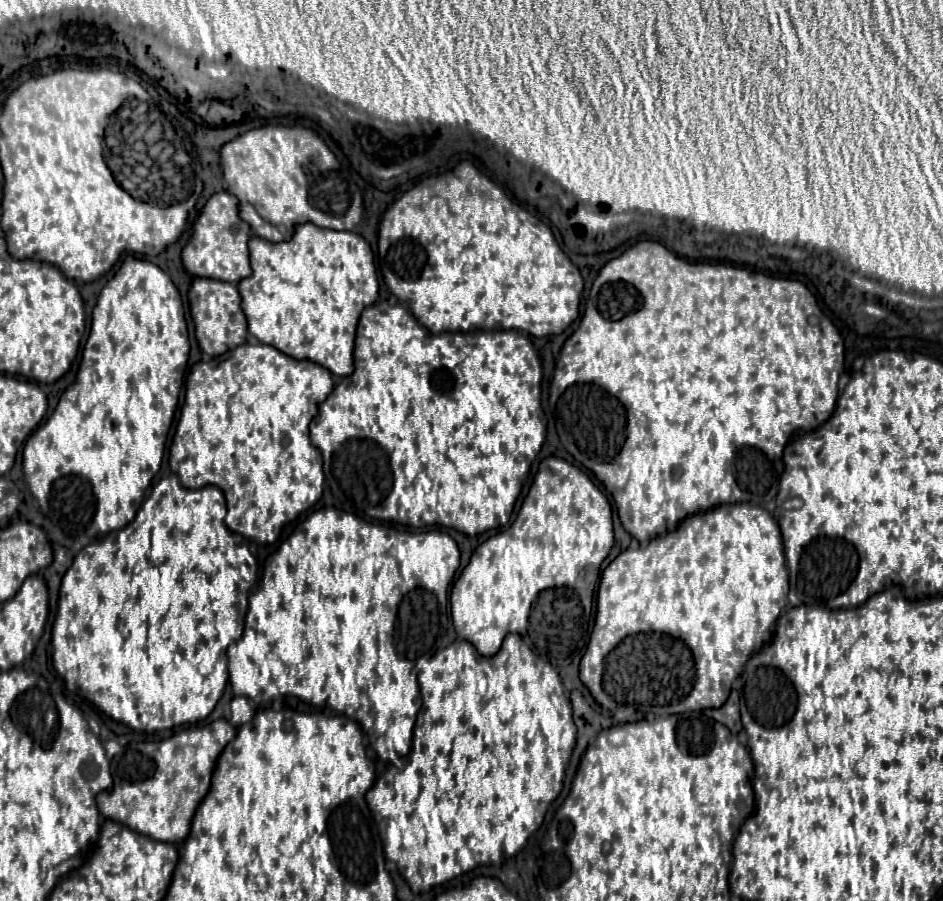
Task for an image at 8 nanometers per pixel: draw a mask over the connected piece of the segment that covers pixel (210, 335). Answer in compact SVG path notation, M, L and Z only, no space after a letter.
M196 278L188 292L188 300L190 300L192 320L196 326L196 340L202 348L202 352L206 352L210 358L222 356L222 354L230 352L232 348L238 348L240 344L246 342L248 322L246 322L246 314L242 312L242 306L240 306L242 300L240 300L238 288L234 284L210 280L210 278Z

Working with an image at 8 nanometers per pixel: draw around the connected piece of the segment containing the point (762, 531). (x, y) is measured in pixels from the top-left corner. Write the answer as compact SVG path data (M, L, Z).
M728 504L716 510L708 510L704 514L690 516L684 520L684 524L680 524L674 534L670 532L666 536L658 536L646 548L628 548L614 562L610 562L600 577L596 598L596 624L592 630L592 640L580 662L580 680L586 684L586 688L602 708L616 714L616 718L622 722L654 722L656 718L668 718L672 714L720 708L728 700L734 680L742 676L748 658L772 642L776 632L776 620L788 606L788 570L780 528L770 512L750 504Z

